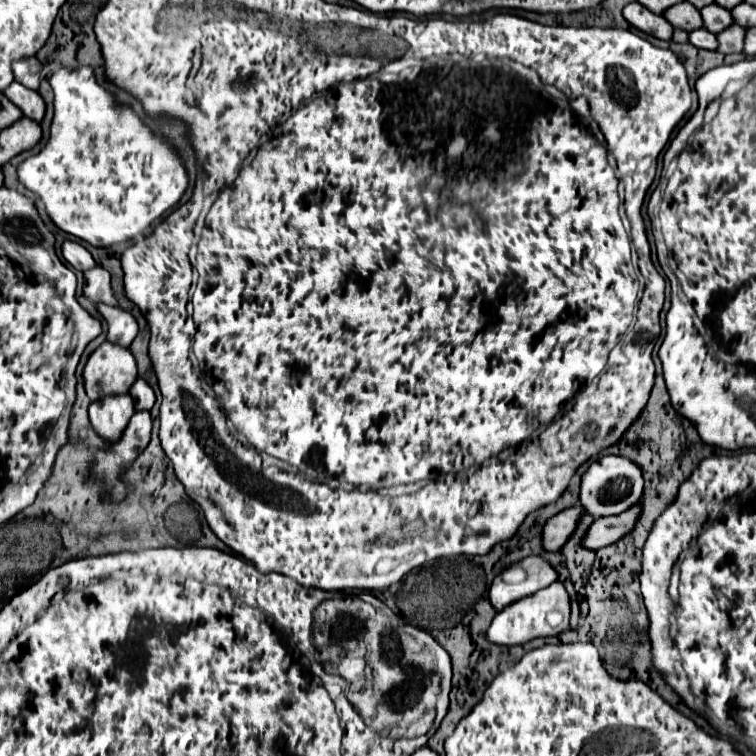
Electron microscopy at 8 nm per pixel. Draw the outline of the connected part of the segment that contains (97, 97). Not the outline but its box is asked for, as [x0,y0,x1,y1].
[18,67,190,247]

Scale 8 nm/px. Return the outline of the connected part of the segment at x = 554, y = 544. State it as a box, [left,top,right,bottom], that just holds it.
[542,507,582,551]

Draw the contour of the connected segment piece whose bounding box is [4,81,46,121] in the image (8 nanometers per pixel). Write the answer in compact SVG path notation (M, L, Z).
M14 81L14 83L10 83L10 87L6 87L4 95L6 95L28 119L42 121L44 111L46 111L46 105L44 105L44 99L40 97L38 91L26 89L26 87L20 85L18 81Z

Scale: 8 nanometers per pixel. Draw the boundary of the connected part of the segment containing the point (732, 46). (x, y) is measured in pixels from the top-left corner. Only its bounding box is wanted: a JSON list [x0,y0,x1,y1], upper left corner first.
[716,23,744,53]

